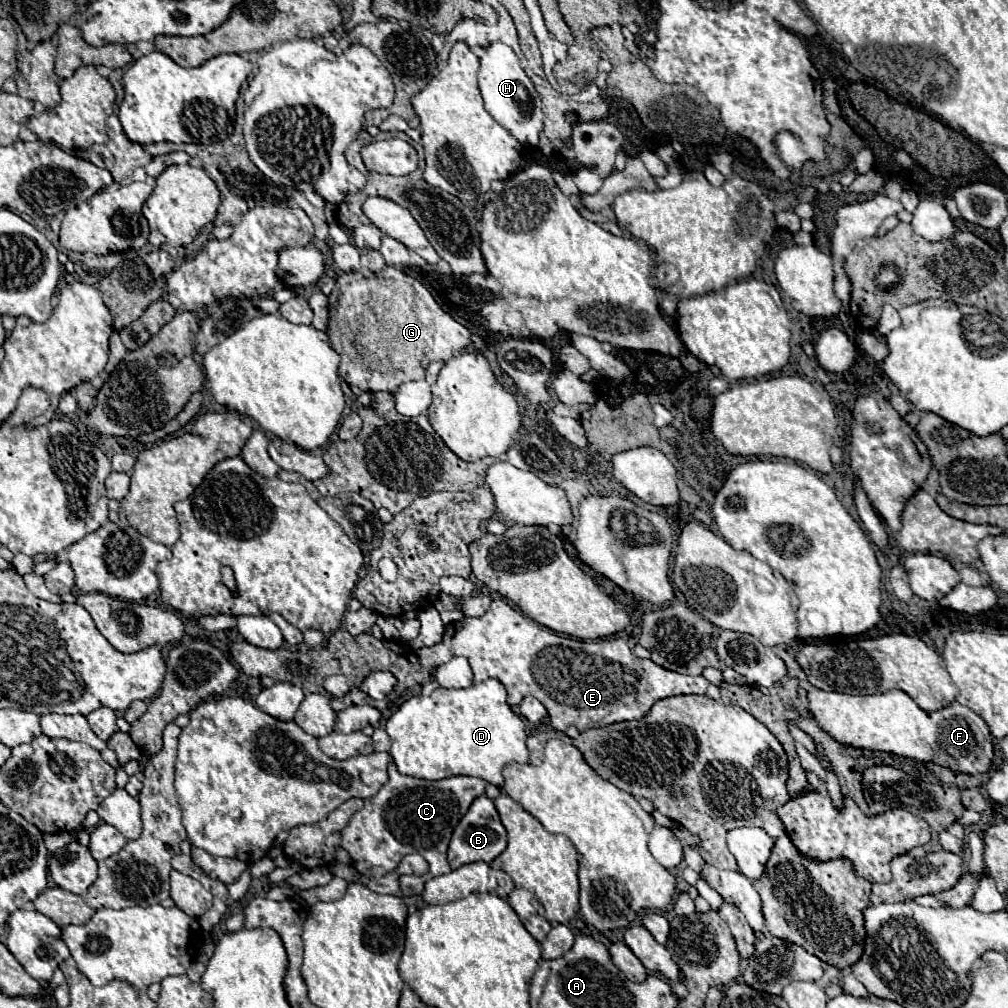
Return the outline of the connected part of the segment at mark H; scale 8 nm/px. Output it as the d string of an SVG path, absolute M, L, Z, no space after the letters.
M495 43L485 49L485 55L481 57L481 69L479 69L479 91L483 95L487 113L501 127L505 127L521 145L539 143L539 135L543 131L541 99L537 95L531 79L521 69L519 57L513 53L511 47L503 45L503 43Z

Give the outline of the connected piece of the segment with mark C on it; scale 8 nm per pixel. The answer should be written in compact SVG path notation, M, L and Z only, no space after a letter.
M389 761L387 771L389 771L389 781L379 789L379 793L375 797L365 801L363 809L357 811L355 817L351 817L349 825L341 831L341 835L343 835L341 837L341 847L345 847L349 851L353 867L365 877L383 877L383 875L395 871L401 857L407 855L407 853L419 853L421 857L425 857L425 861L429 863L429 873L425 873L421 877L415 877L415 875L401 875L399 877L403 895L413 897L413 895L419 895L423 891L425 881L451 871L451 867L447 867L447 843L451 839L453 827L467 813L473 799L485 793L487 781L479 779L479 777L449 777L449 779L429 783L425 779L415 779L415 777L401 775L397 771L397 767L393 765L393 761Z

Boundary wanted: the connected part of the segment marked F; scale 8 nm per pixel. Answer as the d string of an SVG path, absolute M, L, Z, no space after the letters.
M809 687L807 699L807 709L815 717L819 727L841 745L895 753L917 761L933 761L955 773L959 771L981 775L987 773L991 767L993 743L985 721L957 701L947 705L945 709L927 713L899 689L857 697L845 693L827 693L817 687Z

